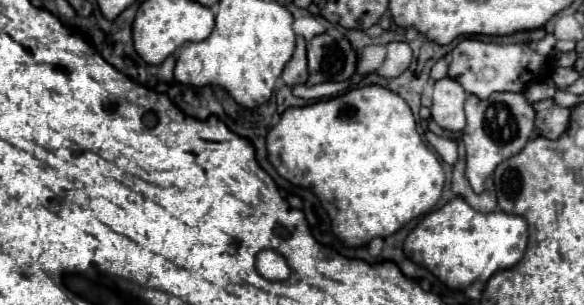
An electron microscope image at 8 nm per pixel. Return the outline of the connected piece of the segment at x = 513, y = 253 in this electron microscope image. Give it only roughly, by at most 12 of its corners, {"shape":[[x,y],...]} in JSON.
{"shape":[[462,197],[428,213],[404,253],[450,289],[516,265],[528,223]]}

